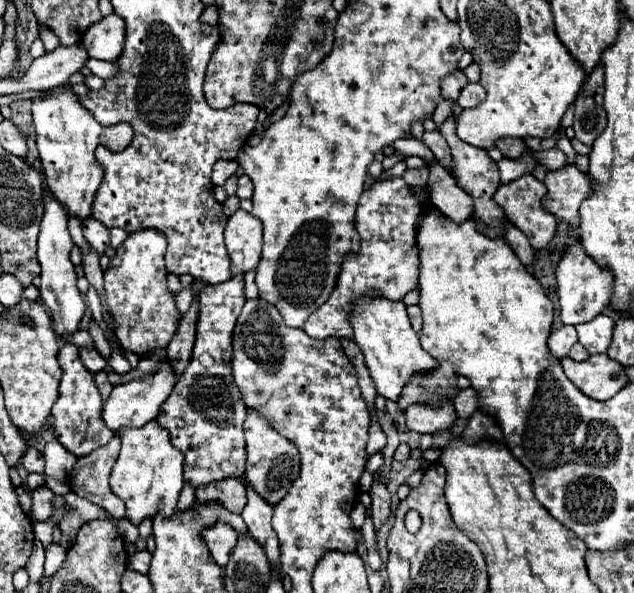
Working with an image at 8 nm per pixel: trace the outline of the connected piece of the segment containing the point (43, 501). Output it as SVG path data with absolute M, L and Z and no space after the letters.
M40 486L32 492L32 518L46 520L54 510L54 492L48 486Z

